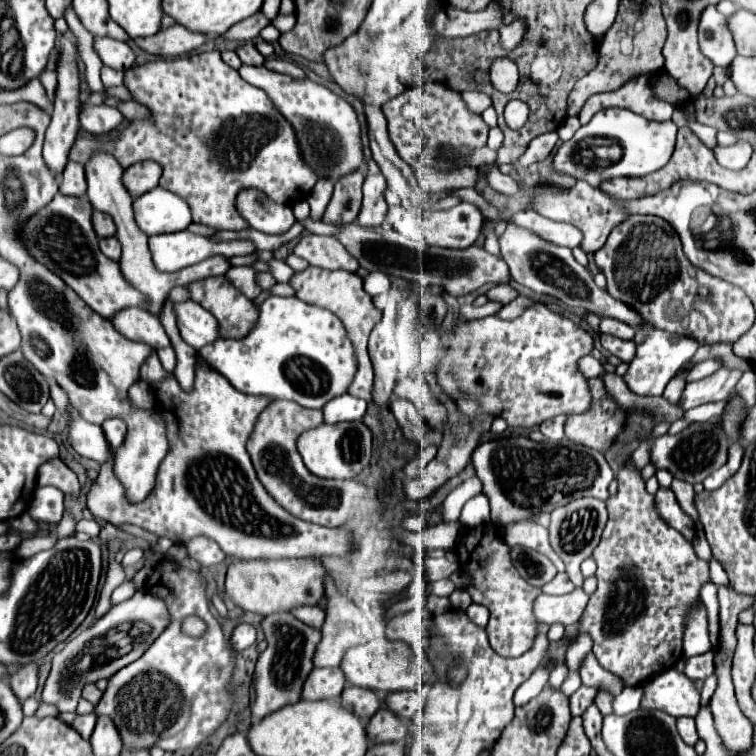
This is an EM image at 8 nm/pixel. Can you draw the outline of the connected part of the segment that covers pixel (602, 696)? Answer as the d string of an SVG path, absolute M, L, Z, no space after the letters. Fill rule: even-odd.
M599 691L597 699L595 699L595 705L599 707L599 711L601 711L603 715L613 713L613 709L611 709L611 699L613 699L613 695L607 695L605 691Z

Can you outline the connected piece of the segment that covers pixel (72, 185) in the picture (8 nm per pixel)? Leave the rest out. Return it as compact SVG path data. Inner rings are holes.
M69 161L63 175L61 175L61 183L59 183L59 191L63 195L85 195L87 183L85 183L85 169L81 163Z

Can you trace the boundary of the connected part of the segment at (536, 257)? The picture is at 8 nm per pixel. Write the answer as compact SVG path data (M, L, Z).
M509 225L505 229L503 237L499 239L499 247L501 247L503 261L509 265L511 277L517 283L525 285L527 289L531 289L535 295L555 297L561 305L565 305L573 311L587 311L587 313L593 313L601 319L615 317L617 321L627 321L627 325L631 325L635 331L645 327L643 317L635 309L613 299L605 289L599 289L593 283L593 275L573 259L571 249L547 243L547 241L539 239L537 235L529 233L527 229L521 229L515 225Z

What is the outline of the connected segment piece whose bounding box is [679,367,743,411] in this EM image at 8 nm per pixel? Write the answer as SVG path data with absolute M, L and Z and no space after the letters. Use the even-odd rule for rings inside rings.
M721 367L711 377L705 377L703 381L689 383L681 395L681 409L693 409L697 405L709 403L709 401L721 401L727 399L735 387L735 381L739 381L743 371L739 369L725 369Z

